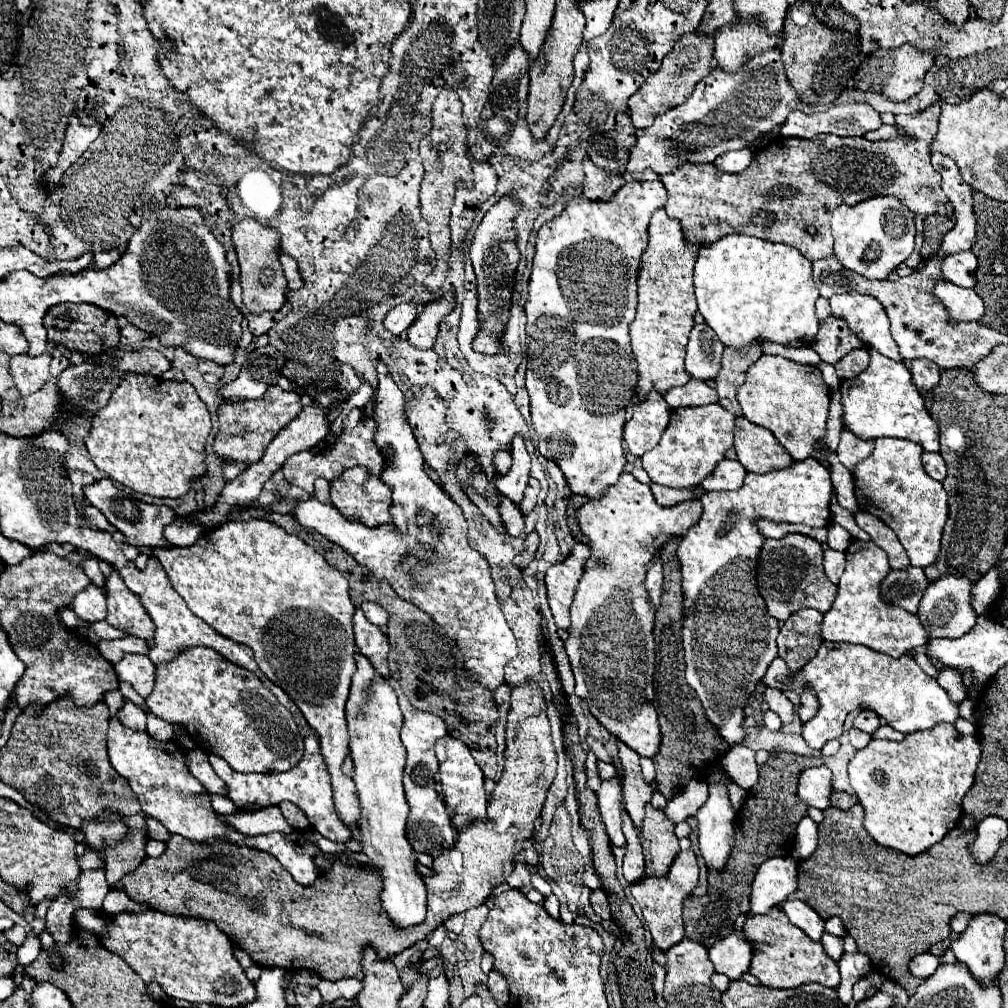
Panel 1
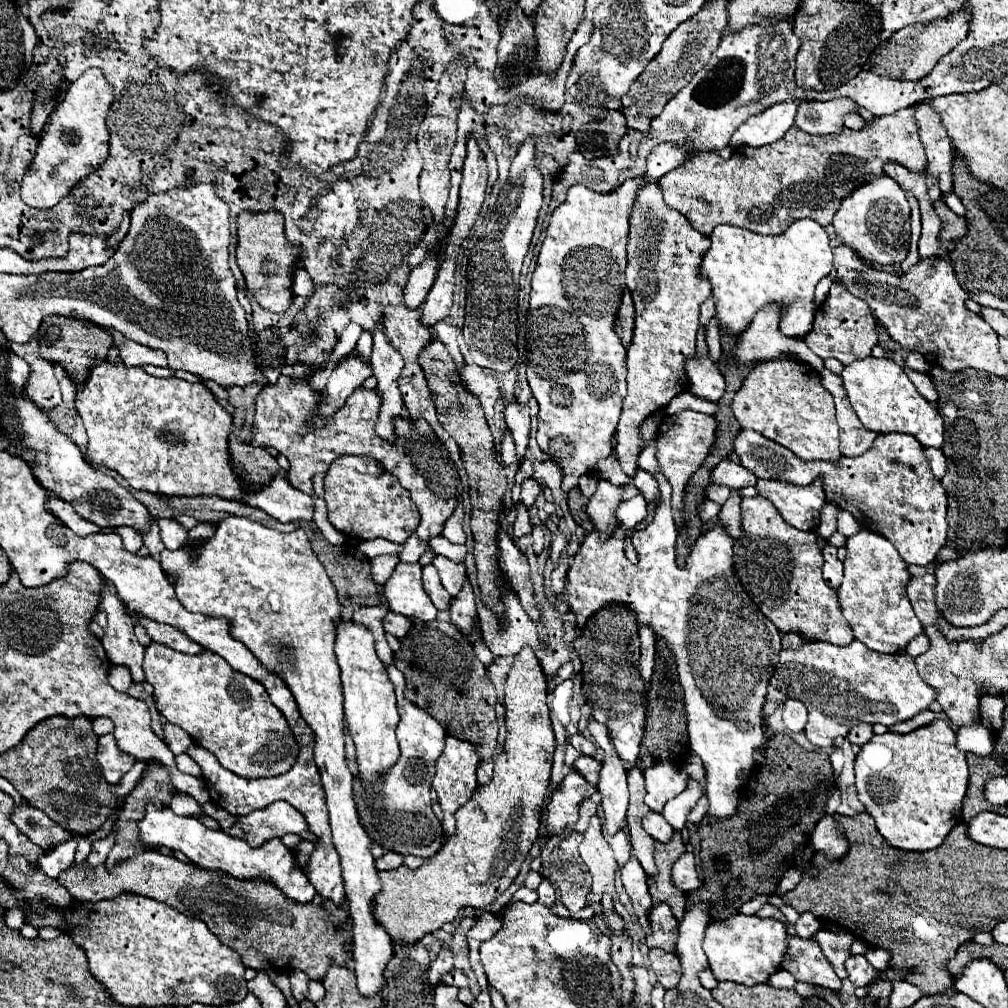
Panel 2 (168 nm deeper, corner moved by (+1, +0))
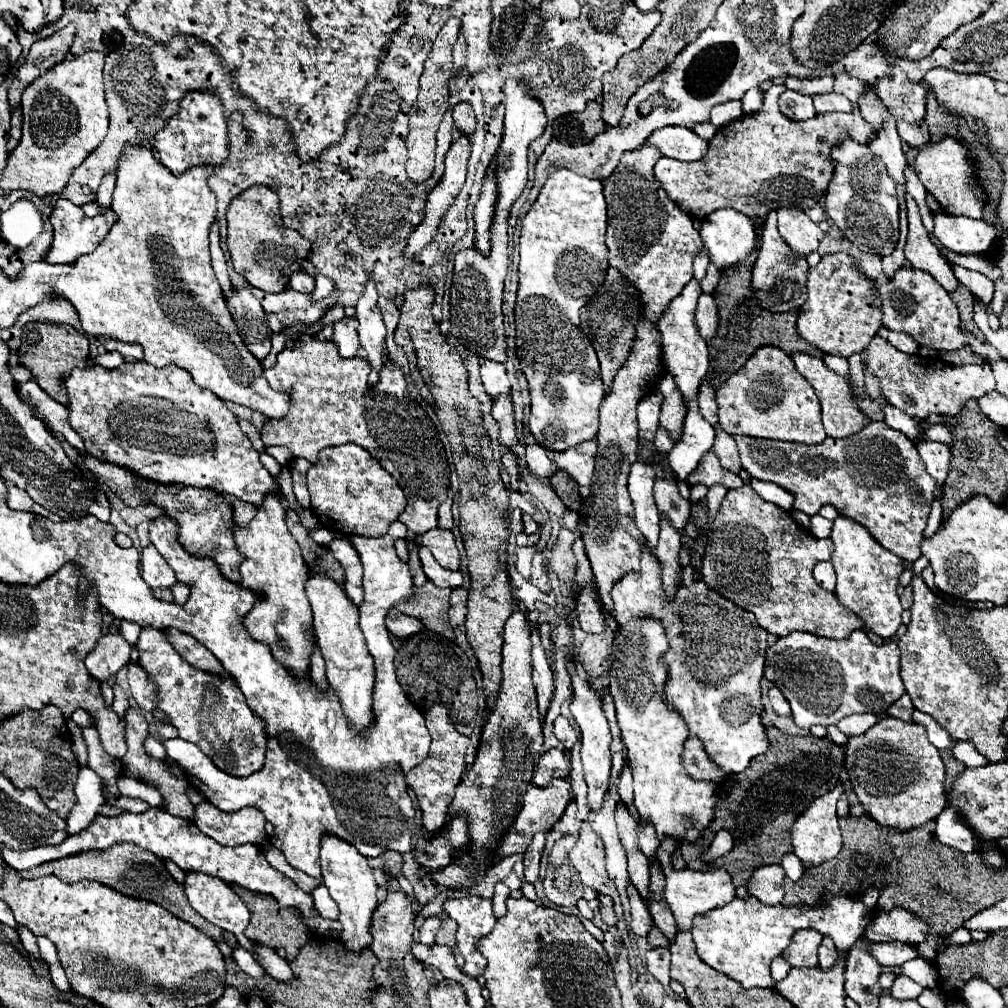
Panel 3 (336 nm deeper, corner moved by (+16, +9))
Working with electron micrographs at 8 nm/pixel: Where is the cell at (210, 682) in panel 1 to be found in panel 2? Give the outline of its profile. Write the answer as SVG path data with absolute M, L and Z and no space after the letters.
M153 642L151 646L145 648L143 670L145 670L147 682L153 686L153 698L159 714L167 722L189 732L195 744L213 752L223 768L243 778L265 778L265 776L279 776L291 770L291 766L295 764L299 748L283 714L271 704L265 688L259 682L233 670L221 656L209 650L197 656L189 656L169 646Z

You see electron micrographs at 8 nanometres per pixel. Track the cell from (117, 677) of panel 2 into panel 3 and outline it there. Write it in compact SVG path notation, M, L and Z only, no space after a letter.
M104 635L86 657L86 669L98 681L108 681L128 665L132 645L122 635Z

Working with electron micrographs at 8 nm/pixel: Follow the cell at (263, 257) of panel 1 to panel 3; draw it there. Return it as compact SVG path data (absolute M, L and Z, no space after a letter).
M254 185L232 199L226 211L226 219L228 219L226 245L234 269L256 289L262 289L266 293L280 293L288 285L290 275L302 269L302 263L308 257L310 243L308 241L304 243L304 237L282 225L278 195L264 185Z

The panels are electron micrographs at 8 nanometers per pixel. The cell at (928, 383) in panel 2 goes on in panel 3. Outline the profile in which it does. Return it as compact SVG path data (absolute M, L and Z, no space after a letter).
M874 337L866 349L866 365L880 379L880 389L884 397L906 411L912 417L926 419L928 415L956 415L964 401L980 399L982 395L996 389L992 369L988 363L982 365L948 365L940 359L926 359L920 355L908 355L892 347L886 339Z

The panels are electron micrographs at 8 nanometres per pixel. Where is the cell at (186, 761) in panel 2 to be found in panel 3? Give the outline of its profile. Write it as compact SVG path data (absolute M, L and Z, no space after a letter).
M148 737L148 739L144 741L144 747L146 747L148 755L152 755L152 757L156 757L156 759L162 759L162 761L164 761L164 759L168 757L168 753L166 753L162 741L156 739L156 737Z

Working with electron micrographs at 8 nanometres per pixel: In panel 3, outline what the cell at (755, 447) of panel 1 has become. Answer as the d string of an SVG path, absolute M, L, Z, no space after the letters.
M870 421L860 433L848 439L826 439L822 445L802 445L802 443L784 443L774 439L754 439L754 437L734 437L736 447L740 451L742 467L756 479L772 481L790 493L794 493L794 509L816 515L822 505L830 503L838 509L840 515L850 517L862 523L874 539L894 555L904 561L916 561L920 557L922 533L926 529L926 521L930 515L930 507L934 501L936 481L928 477L924 469L924 461L920 459L916 445L904 437L900 431L890 429L882 421Z

